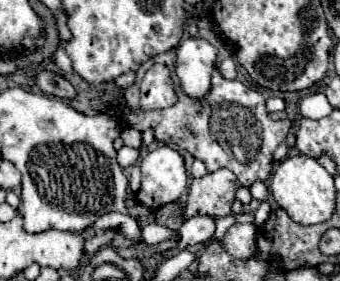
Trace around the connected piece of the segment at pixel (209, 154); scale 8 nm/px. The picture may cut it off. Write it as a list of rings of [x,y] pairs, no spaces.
[[[176,49],[169,50],[157,55],[143,63],[137,71],[137,79],[131,87],[125,89],[125,101],[127,107],[123,111],[121,123],[125,127],[133,129],[155,129],[155,139],[163,143],[173,143],[185,151],[189,151],[195,159],[201,159],[207,165],[207,171],[217,171],[221,167],[231,169],[239,183],[243,187],[251,187],[255,181],[267,181],[273,169],[273,151],[277,145],[281,145],[291,129],[291,121],[273,121],[267,115],[263,95],[255,89],[243,85],[241,81],[227,81],[221,77],[221,73],[213,71],[213,83],[209,95],[205,95],[201,101],[185,97],[179,85],[179,79],[174,75],[173,81],[176,85],[177,103],[167,109],[155,109],[143,113],[139,109],[139,85],[145,75],[145,71],[156,63],[167,65],[174,73]]]

